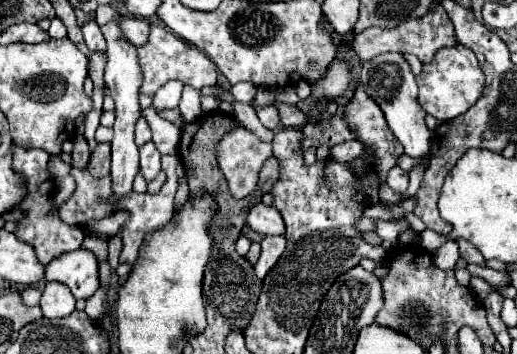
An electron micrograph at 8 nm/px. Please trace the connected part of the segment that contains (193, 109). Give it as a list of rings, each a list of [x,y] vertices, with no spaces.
[[[185,87],[183,89],[183,97],[181,97],[181,103],[179,103],[179,111],[181,111],[181,115],[187,121],[195,121],[195,117],[201,117],[203,115],[199,99],[201,99],[201,95],[199,95],[197,89],[191,89],[191,87]]]

